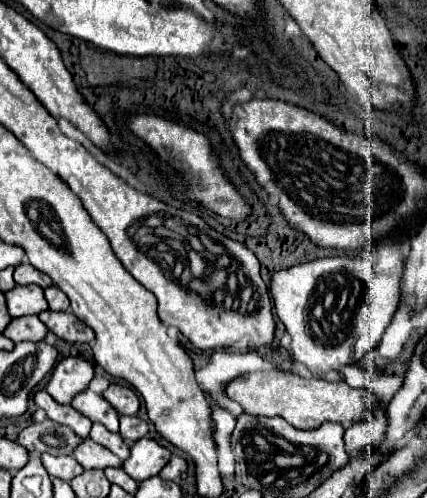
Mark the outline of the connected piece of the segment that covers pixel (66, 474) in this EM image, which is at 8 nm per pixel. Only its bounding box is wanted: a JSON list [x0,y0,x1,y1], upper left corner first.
[42,454,84,482]

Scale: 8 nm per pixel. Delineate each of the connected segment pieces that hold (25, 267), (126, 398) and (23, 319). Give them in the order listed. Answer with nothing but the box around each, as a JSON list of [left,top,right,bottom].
[[14,262,52,288],[102,384,140,414],[4,316,48,342]]

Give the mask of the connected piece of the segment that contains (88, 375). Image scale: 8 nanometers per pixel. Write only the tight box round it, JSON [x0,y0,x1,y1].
[46,358,94,404]

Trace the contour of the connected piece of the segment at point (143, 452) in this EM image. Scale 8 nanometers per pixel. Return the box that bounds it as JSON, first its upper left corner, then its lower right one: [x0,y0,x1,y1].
[122,438,170,482]

